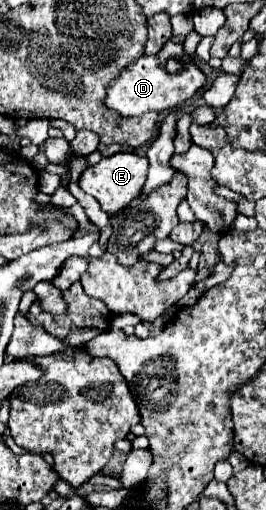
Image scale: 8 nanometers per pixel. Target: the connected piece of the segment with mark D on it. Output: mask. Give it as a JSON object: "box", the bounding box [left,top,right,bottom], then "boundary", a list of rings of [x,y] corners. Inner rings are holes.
{"box":[104,41,206,117],"boundary":[[[168,41],[160,53],[156,53],[152,57],[142,55],[138,61],[134,61],[134,65],[126,67],[126,71],[110,85],[104,103],[106,103],[106,107],[118,111],[124,117],[142,115],[148,111],[162,113],[162,111],[168,111],[172,107],[182,105],[188,99],[192,99],[204,85],[206,85],[204,71],[194,63],[194,59],[190,55],[184,53],[182,45]],[[172,57],[174,59],[178,57],[180,61],[184,61],[184,69],[174,73],[174,75],[166,71],[166,61]]]}

